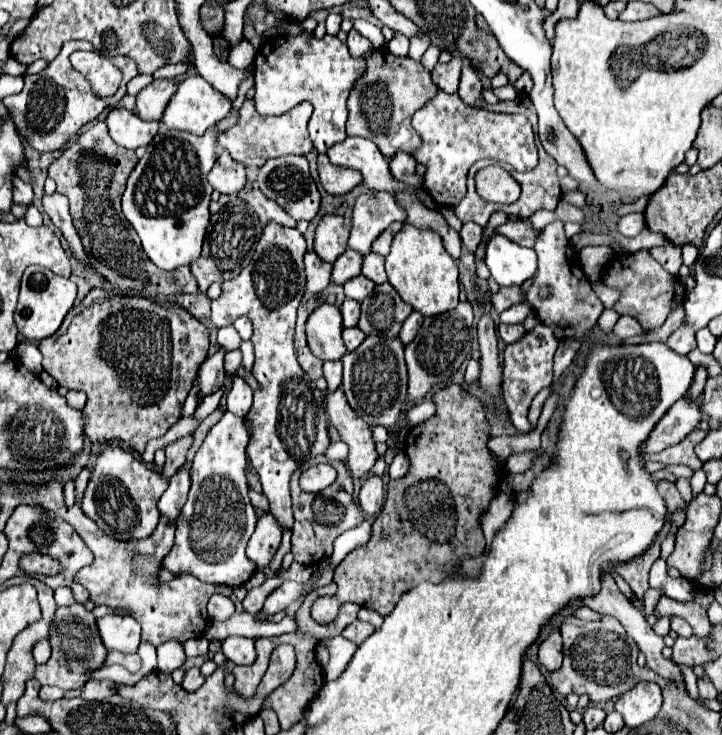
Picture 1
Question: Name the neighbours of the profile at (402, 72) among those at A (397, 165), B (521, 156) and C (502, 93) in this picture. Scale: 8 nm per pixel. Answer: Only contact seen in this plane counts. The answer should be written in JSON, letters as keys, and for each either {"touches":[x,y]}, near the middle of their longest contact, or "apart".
{"A":{"touches":[401,151]},"B":{"touches":[412,124]},"C":"apart"}

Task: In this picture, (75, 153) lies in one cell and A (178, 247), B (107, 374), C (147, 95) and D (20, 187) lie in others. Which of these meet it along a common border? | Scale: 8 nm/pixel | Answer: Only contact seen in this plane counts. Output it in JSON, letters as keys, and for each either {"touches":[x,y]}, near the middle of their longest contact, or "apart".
{"A":{"touches":[136,230]},"B":{"touches":[144,295]},"C":"apart","D":"apart"}

